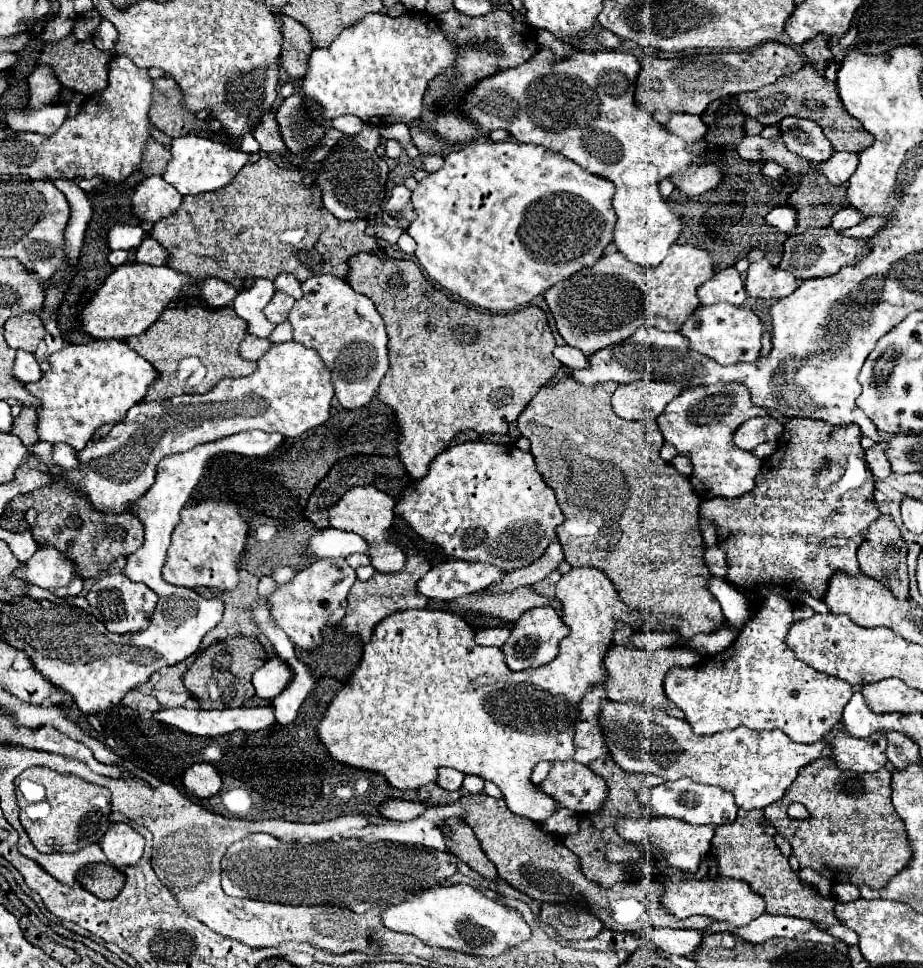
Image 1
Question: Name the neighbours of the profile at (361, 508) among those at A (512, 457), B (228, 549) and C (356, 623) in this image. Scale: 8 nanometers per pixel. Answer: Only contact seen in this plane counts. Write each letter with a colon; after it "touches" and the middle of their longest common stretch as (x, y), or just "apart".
A: touches (393, 508)
B: apart
C: touches (392, 572)

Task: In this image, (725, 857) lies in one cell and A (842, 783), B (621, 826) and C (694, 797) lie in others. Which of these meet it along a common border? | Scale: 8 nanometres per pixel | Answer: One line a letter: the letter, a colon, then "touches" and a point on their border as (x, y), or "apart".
A: touches (764, 816)
B: touches (712, 838)
C: touches (729, 822)

